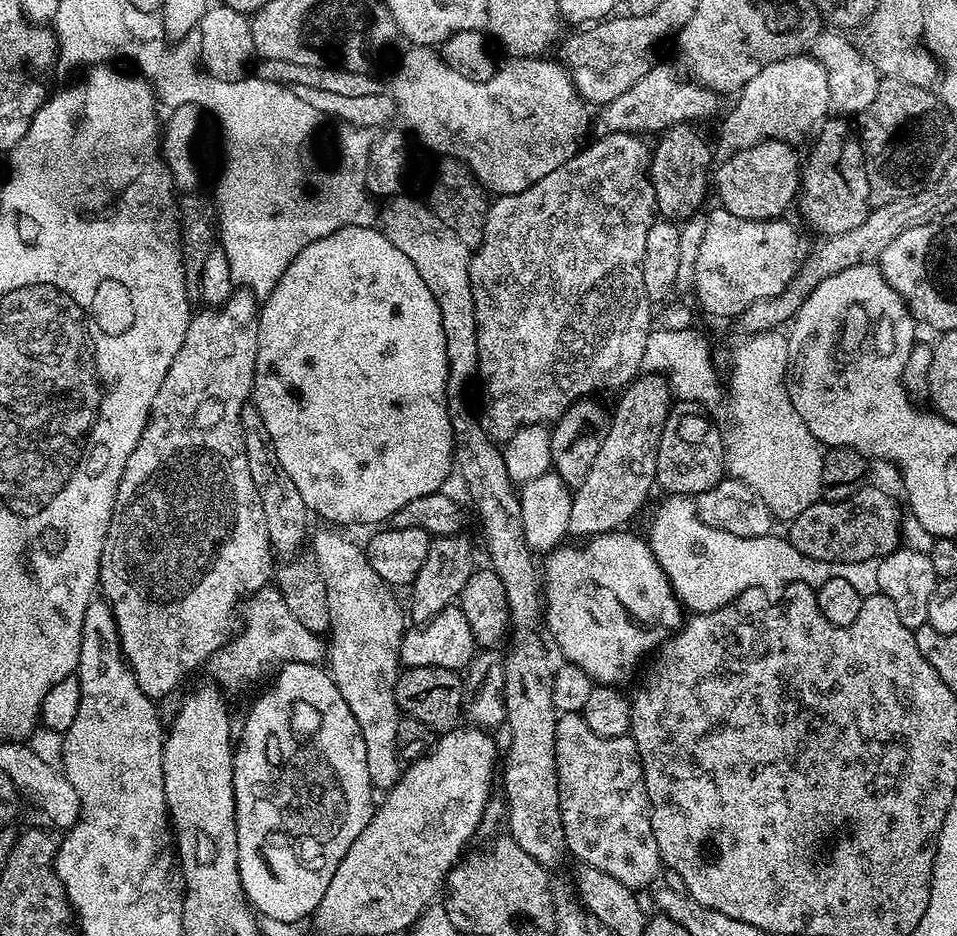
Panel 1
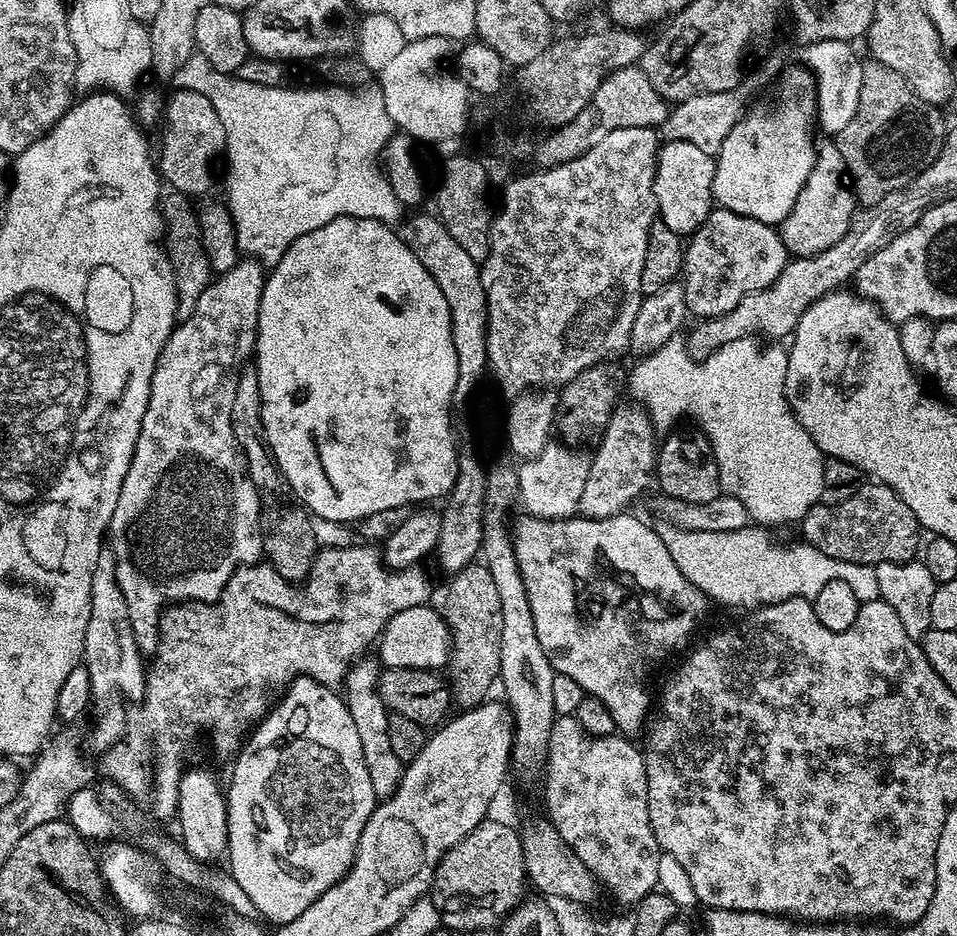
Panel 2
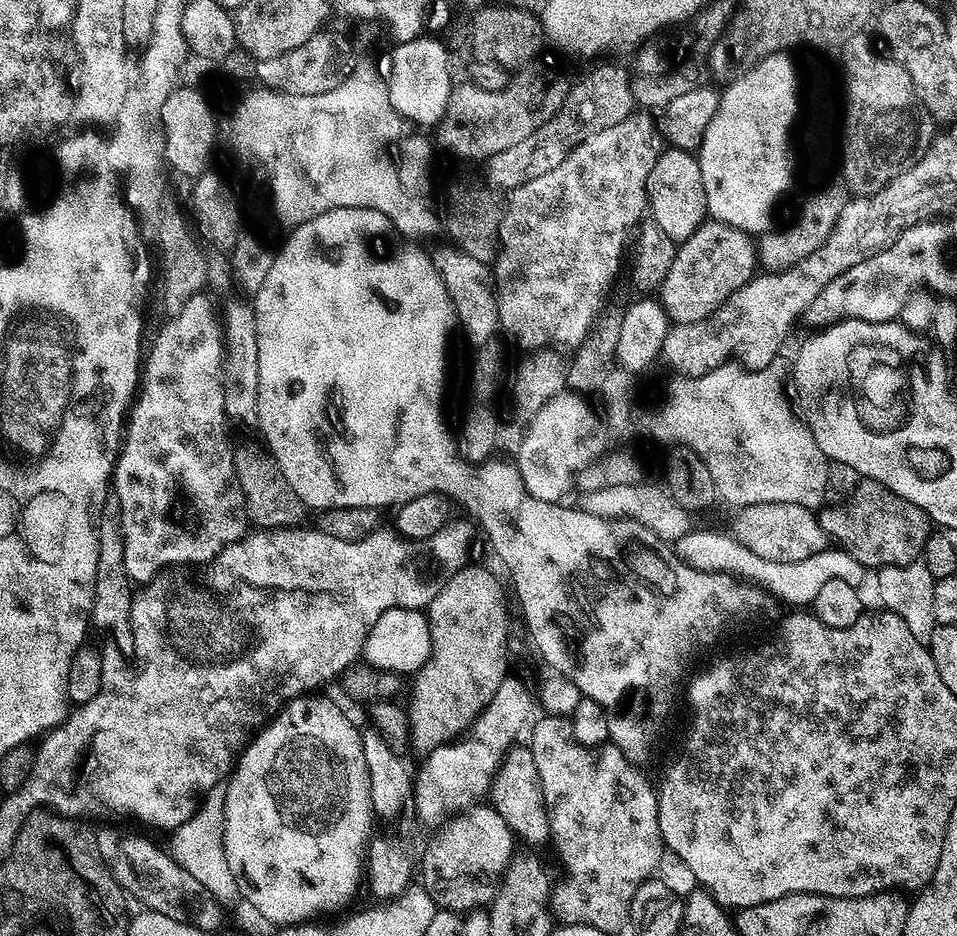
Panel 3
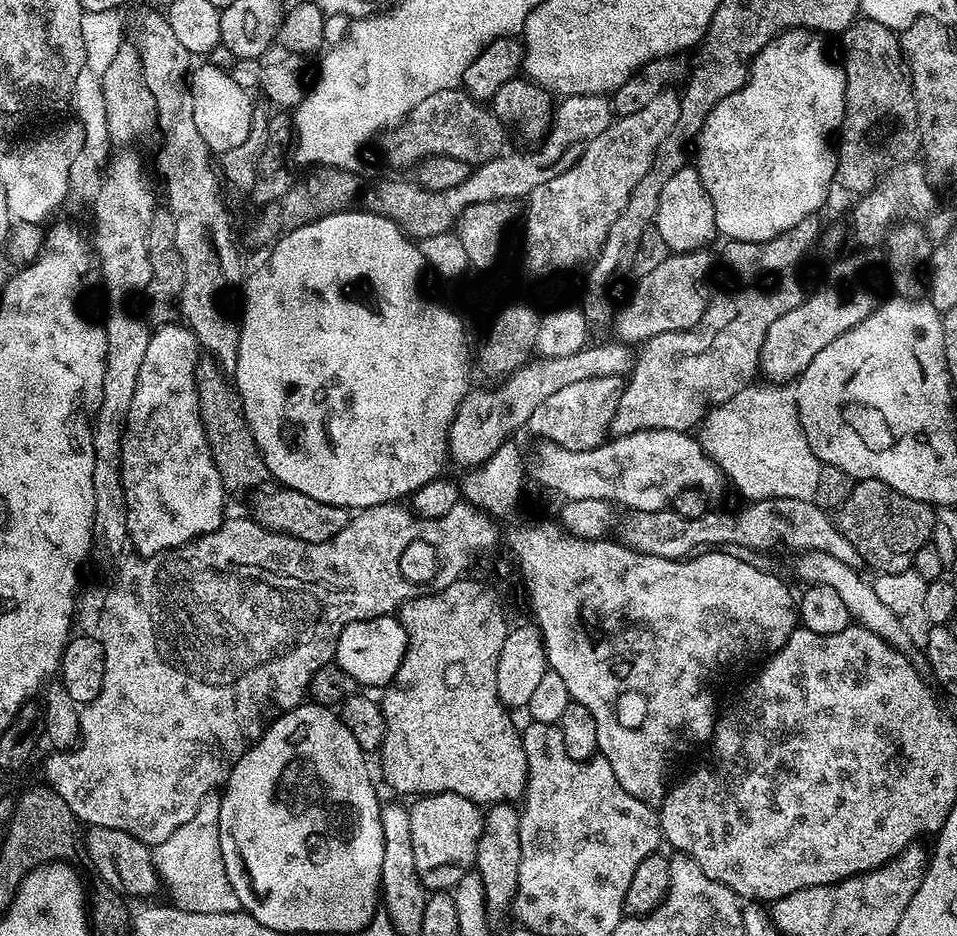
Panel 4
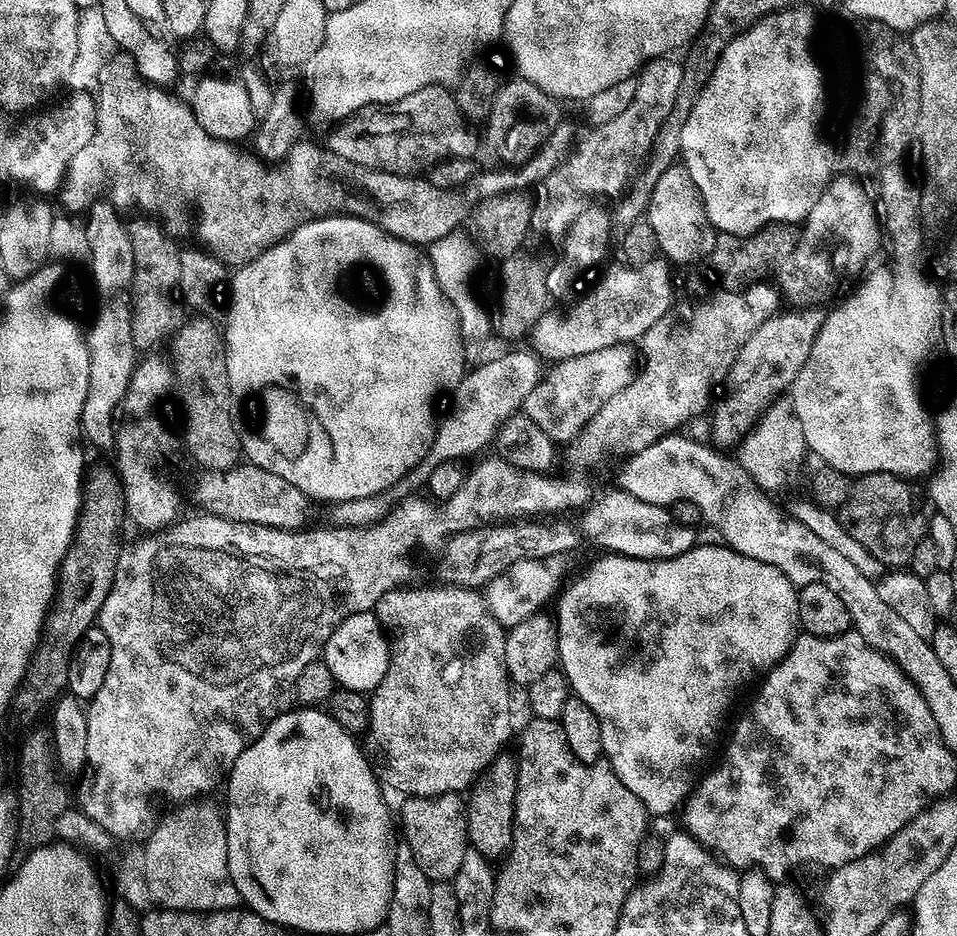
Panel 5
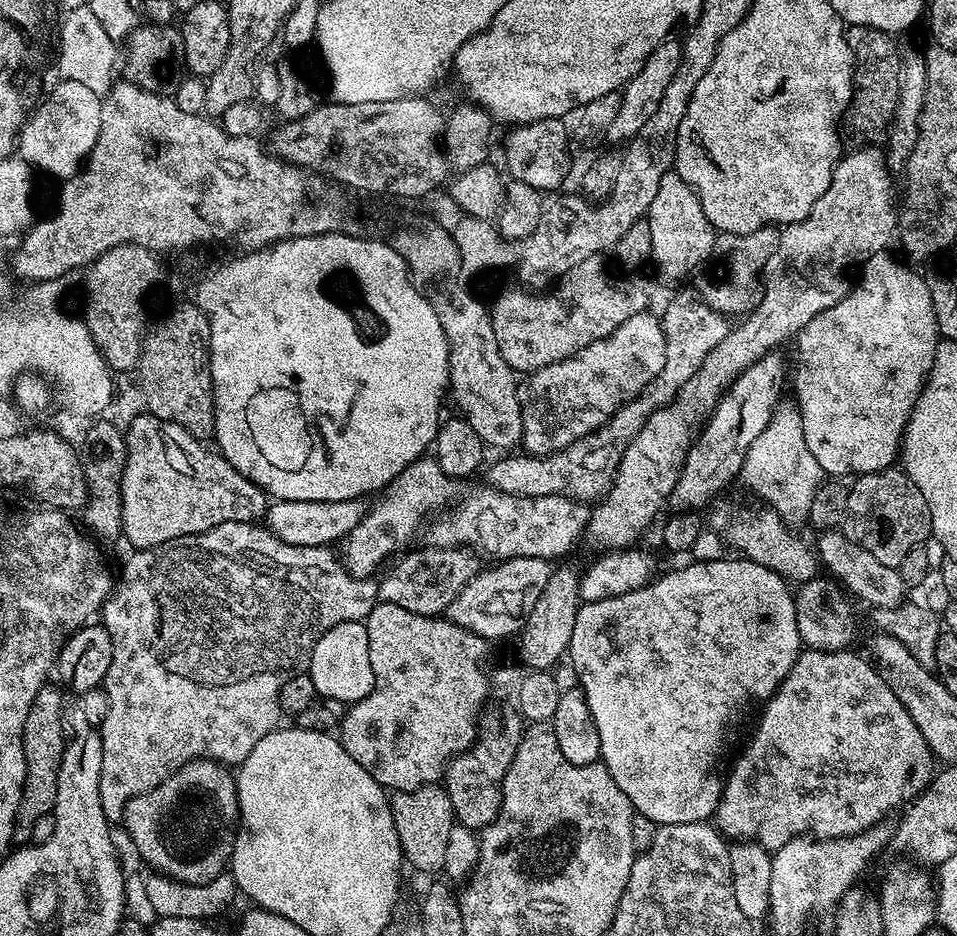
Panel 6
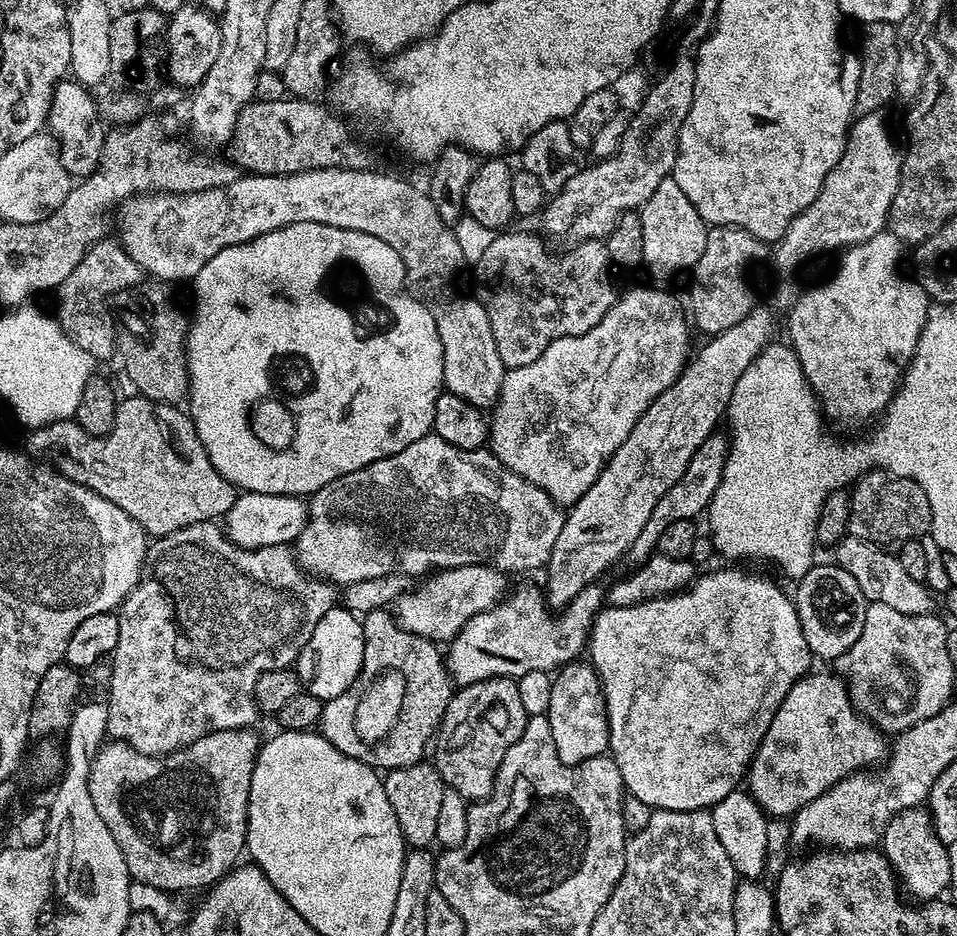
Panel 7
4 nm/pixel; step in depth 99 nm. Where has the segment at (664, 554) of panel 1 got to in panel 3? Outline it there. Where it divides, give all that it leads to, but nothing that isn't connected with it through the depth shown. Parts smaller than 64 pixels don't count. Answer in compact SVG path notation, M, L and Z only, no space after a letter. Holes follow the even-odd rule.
M691 530L675 543L675 555L681 563L688 564L700 572L725 572L739 579L758 585L778 599L792 606L808 606L818 592L818 588L830 581L838 580L853 586L858 600L866 610L883 607L877 571L867 569L841 548L827 548L799 562L767 562L751 553L731 535L718 532L698 532Z

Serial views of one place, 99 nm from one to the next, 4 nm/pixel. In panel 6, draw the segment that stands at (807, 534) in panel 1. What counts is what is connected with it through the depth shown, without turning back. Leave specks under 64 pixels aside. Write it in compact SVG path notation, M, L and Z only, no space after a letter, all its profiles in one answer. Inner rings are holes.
M893 466L883 468L881 472L865 472L851 481L842 531L846 538L850 538L850 542L862 546L862 550L870 550L870 554L874 554L882 566L899 569L902 558L906 558L910 550L921 547L925 543L924 539L929 539L932 519L926 498L922 498L922 490L914 486L912 479L903 470Z

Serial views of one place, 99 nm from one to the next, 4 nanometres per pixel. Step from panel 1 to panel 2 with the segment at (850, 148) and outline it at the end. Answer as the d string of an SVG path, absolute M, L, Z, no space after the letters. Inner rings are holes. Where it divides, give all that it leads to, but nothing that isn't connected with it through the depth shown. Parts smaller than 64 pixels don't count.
M822 143L816 149L816 165L810 170L793 209L778 225L782 242L793 257L813 256L838 242L846 234L858 211L858 197L853 185L844 177L844 155L835 143Z

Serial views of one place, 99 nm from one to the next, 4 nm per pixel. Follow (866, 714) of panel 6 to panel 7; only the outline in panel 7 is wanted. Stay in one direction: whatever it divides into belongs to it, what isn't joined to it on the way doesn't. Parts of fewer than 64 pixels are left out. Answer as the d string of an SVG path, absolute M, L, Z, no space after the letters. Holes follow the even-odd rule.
M832 670L816 671L809 671L807 676L800 677L790 694L786 694L782 706L778 706L774 714L774 722L770 722L770 730L766 730L752 763L746 769L748 795L772 818L795 816L798 810L802 810L802 806L806 806L806 802L814 802L814 798L833 788L845 776L871 769L871 764L879 765L886 756L885 733L857 712L843 679Z

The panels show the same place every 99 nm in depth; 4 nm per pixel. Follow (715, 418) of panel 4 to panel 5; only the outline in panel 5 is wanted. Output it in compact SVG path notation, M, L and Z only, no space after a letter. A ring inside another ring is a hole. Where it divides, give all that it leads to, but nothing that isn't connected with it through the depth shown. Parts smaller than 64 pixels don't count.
M782 398L767 409L756 427L744 438L739 452L738 458L743 468L767 492L774 492L774 489L782 487L799 470L808 451L802 422L794 413L790 398Z

